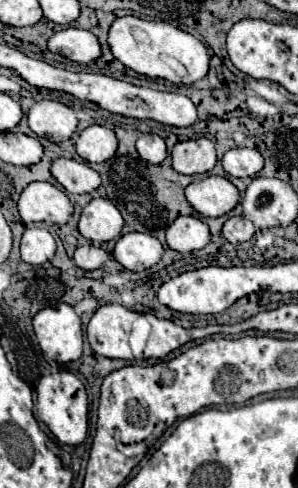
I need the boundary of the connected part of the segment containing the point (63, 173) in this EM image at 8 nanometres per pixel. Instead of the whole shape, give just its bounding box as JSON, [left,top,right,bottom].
[51,158,99,194]

